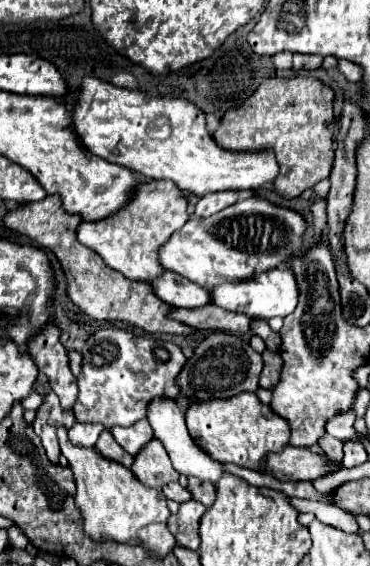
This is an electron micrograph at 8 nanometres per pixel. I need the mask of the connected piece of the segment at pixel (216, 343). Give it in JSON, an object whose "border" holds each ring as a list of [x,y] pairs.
{"border":[[[216,331],[216,333],[208,335],[204,341],[200,341],[200,345],[194,349],[194,355],[182,367],[182,371],[176,379],[176,385],[180,387],[176,405],[182,411],[186,411],[188,399],[192,399],[192,397],[196,401],[204,403],[210,399],[228,399],[228,397],[234,397],[244,391],[254,393],[258,389],[258,379],[260,379],[262,367],[264,367],[262,355],[250,347],[246,335]]]}

